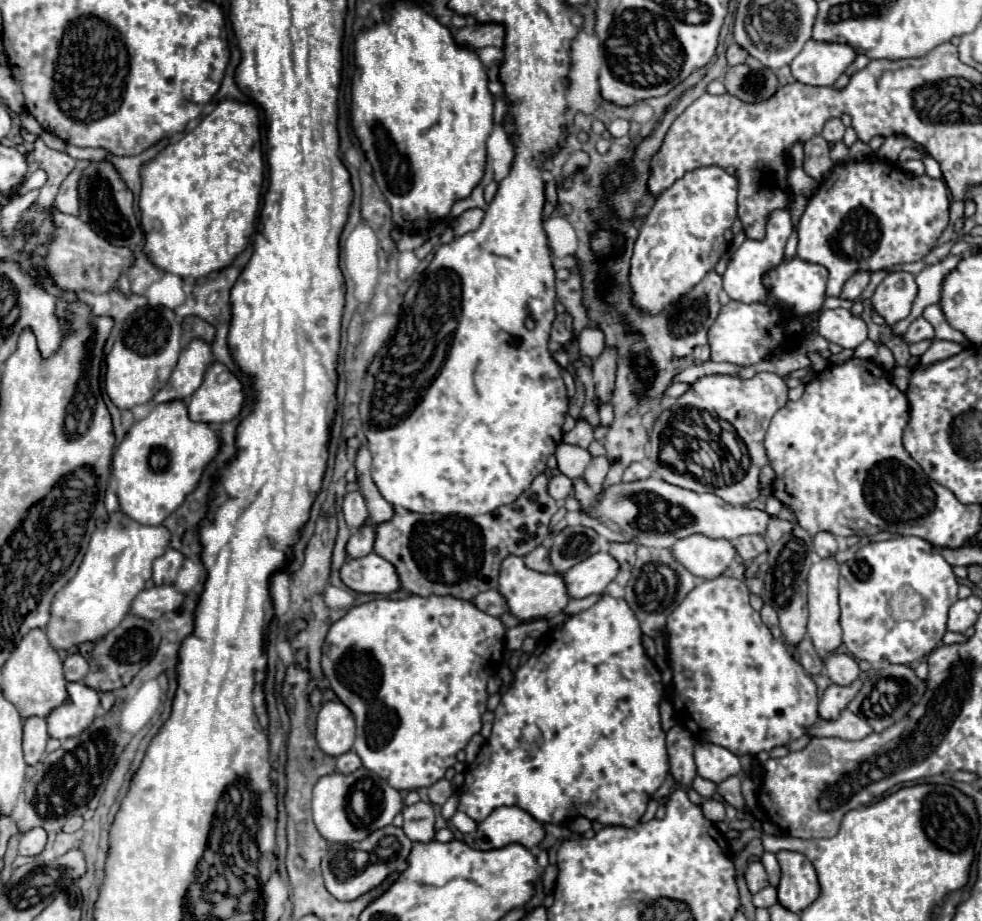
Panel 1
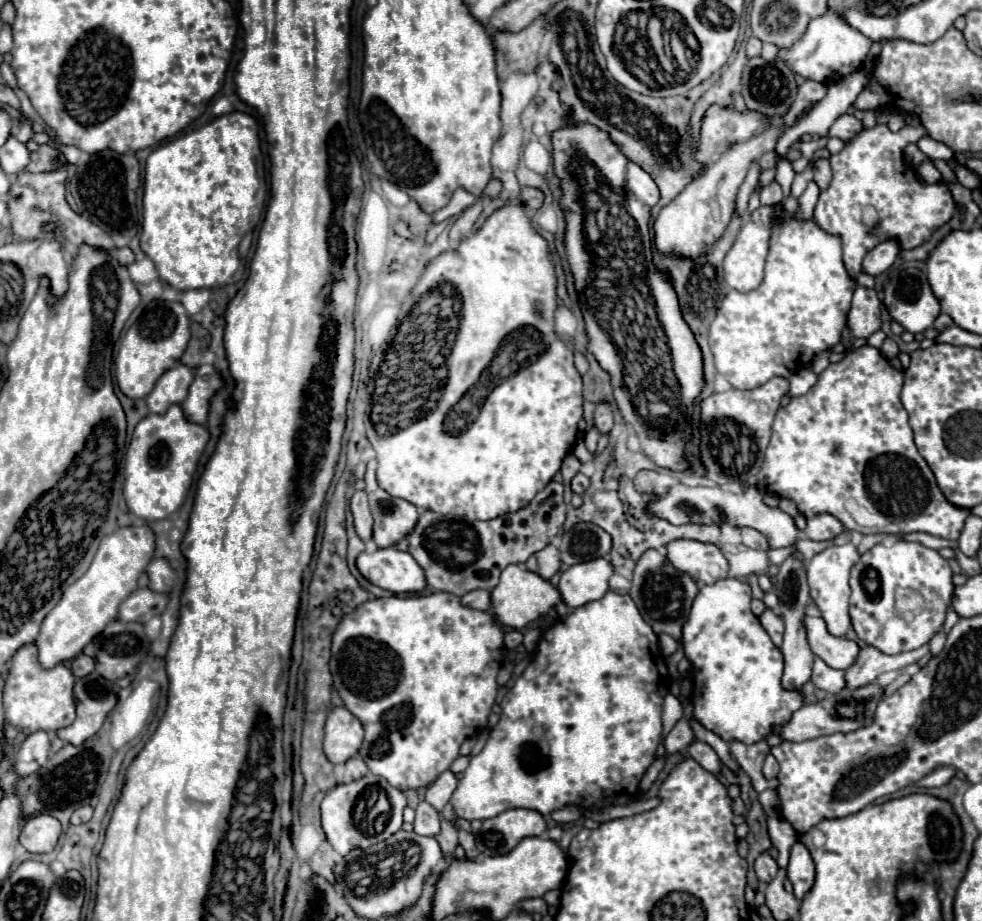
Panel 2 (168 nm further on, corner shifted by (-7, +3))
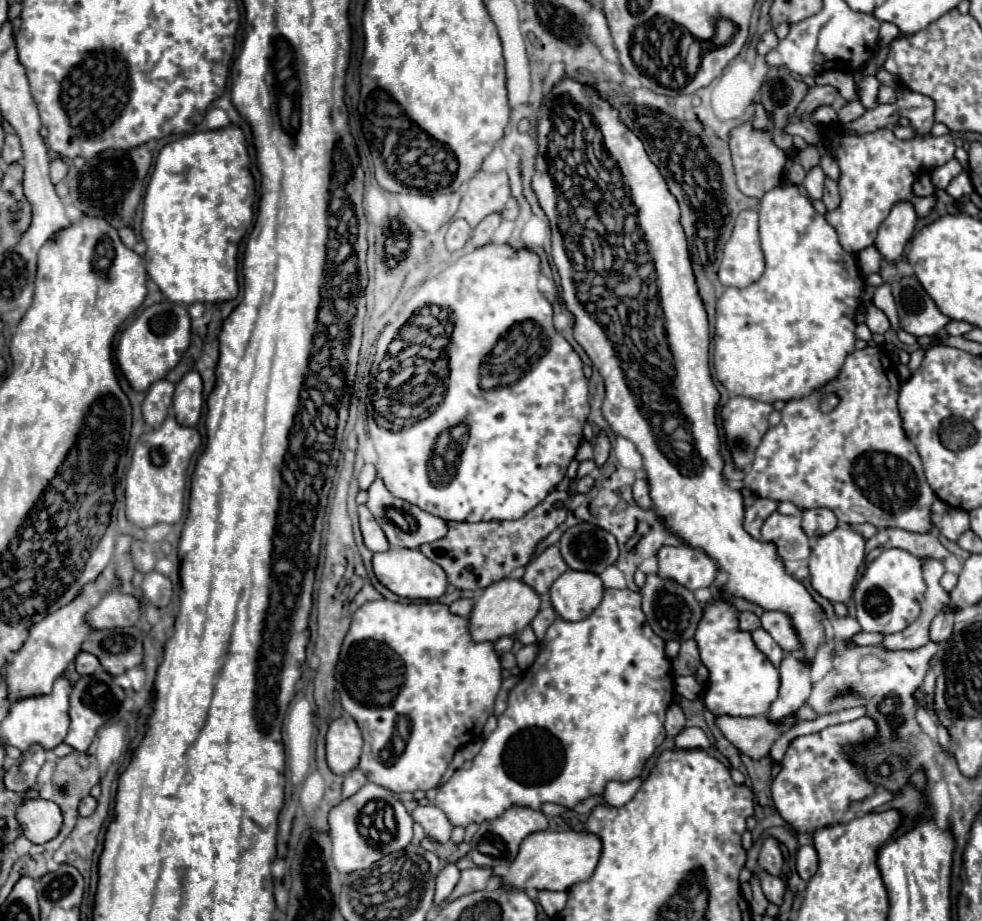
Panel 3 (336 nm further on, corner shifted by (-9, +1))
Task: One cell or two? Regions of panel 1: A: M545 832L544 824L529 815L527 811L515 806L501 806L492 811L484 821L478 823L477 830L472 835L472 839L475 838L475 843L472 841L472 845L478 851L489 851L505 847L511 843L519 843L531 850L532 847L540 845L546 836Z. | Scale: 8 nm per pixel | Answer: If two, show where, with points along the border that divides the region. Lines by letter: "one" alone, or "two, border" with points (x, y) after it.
A: one

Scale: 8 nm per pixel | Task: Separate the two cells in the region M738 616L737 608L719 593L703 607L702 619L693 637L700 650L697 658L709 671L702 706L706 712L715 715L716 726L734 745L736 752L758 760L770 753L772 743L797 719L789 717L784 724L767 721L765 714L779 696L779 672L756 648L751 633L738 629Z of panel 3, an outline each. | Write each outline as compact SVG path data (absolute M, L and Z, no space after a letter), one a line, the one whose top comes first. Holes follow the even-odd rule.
M719 593L703 607L702 619L693 637L700 650L697 658L709 671L709 683L702 696L702 706L706 712L714 715L765 717L770 705L779 696L779 672L767 661L766 655L756 648L751 633L738 629L738 616L737 608Z
M715 715L714 720L725 738L734 745L736 752L754 760L769 754L772 743L778 739L780 733L789 730L797 721L795 717L789 717L784 724L772 724L766 717L729 715Z

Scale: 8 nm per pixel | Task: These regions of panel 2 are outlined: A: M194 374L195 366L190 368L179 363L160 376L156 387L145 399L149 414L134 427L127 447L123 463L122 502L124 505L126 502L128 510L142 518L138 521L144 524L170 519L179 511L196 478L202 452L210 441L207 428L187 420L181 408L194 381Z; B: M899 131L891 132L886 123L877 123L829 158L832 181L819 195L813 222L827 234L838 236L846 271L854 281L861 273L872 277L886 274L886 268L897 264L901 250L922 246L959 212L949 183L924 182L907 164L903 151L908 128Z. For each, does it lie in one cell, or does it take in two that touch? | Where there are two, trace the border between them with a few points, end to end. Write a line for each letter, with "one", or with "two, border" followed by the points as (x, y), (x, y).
A: two, border (180, 405), (174, 403), (164, 413), (149, 413)
B: two, border (900, 250), (893, 239), (878, 243), (863, 257), (860, 264), (861, 272)

